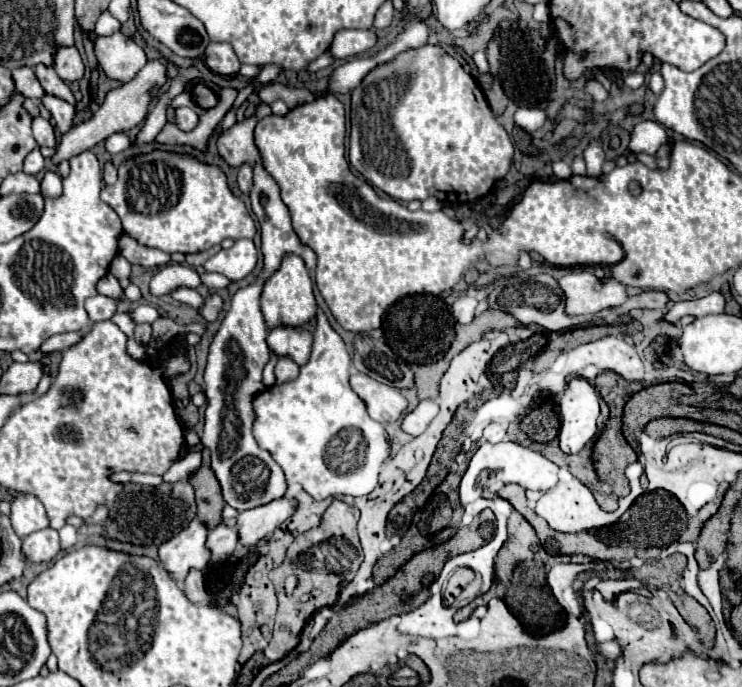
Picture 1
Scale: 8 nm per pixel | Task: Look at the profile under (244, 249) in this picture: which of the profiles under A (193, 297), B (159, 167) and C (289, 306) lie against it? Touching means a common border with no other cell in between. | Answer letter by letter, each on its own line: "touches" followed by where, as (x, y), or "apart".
A: apart
B: touches (244, 238)
C: apart

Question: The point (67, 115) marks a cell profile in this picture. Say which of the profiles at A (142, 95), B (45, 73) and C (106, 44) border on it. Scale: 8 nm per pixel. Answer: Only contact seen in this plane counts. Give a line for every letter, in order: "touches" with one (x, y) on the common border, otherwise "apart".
A: touches (69, 130)
B: touches (60, 98)
C: apart

